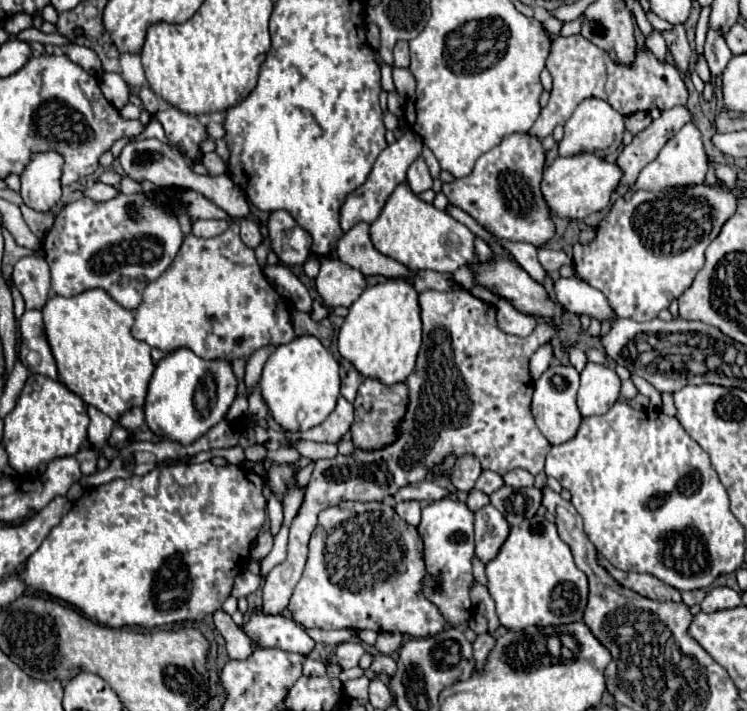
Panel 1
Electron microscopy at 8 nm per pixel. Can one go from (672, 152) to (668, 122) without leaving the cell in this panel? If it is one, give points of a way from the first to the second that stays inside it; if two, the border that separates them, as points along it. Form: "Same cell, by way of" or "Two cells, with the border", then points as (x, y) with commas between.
Two cells, with the border (634, 187), (644, 166), (653, 162), (658, 157), (660, 150), (666, 145), (666, 142), (691, 121)

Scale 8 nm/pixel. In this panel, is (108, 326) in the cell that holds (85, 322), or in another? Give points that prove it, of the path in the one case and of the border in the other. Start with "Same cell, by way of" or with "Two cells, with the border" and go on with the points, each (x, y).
Same cell, by way of (98, 322)

